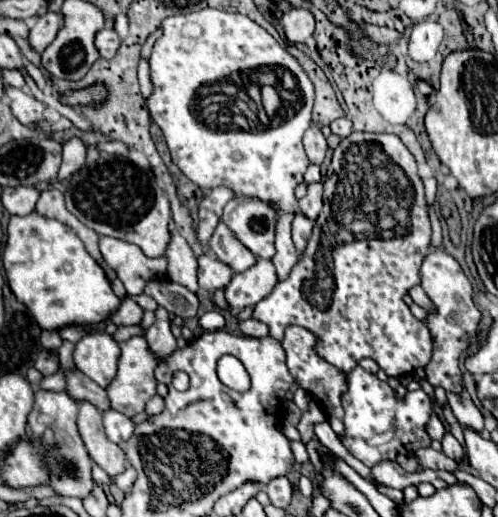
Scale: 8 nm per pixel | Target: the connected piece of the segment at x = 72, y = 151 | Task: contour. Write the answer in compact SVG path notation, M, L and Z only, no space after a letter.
M71 137L63 143L63 163L59 169L59 179L67 179L77 173L87 159L87 145L79 137Z

